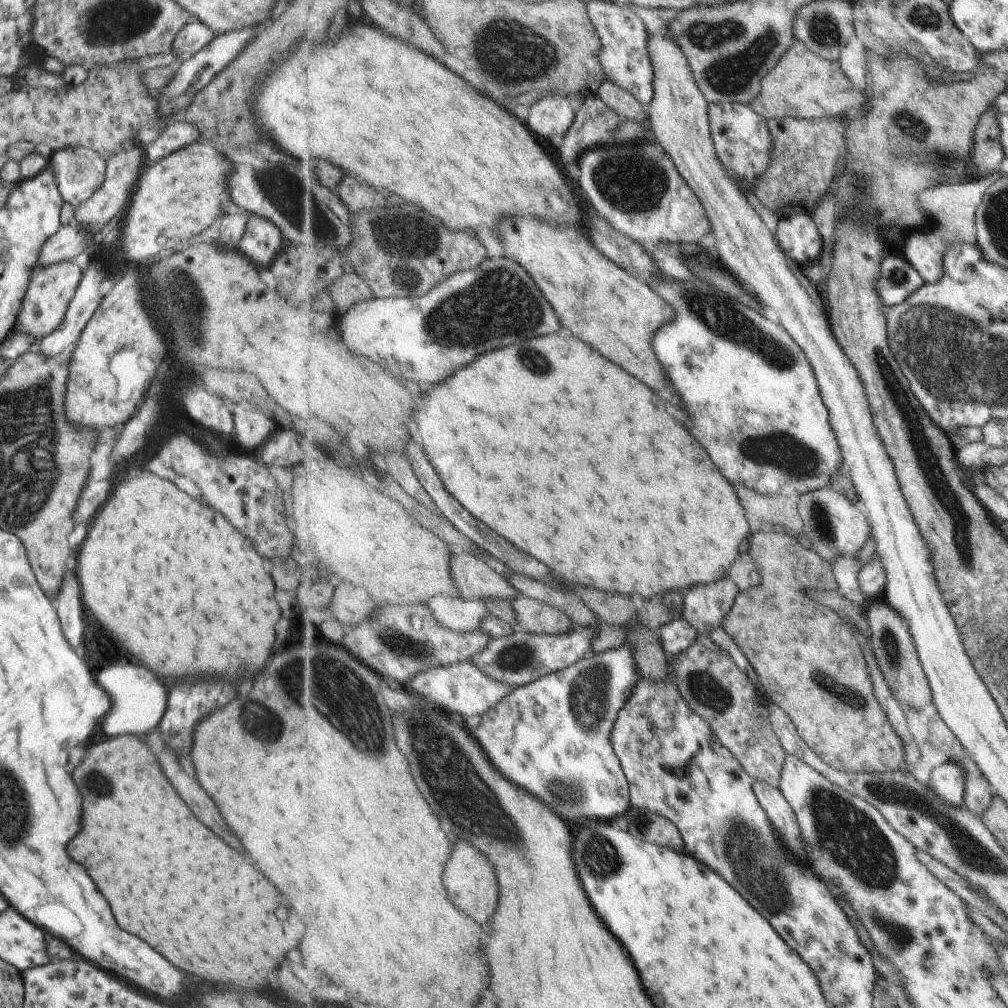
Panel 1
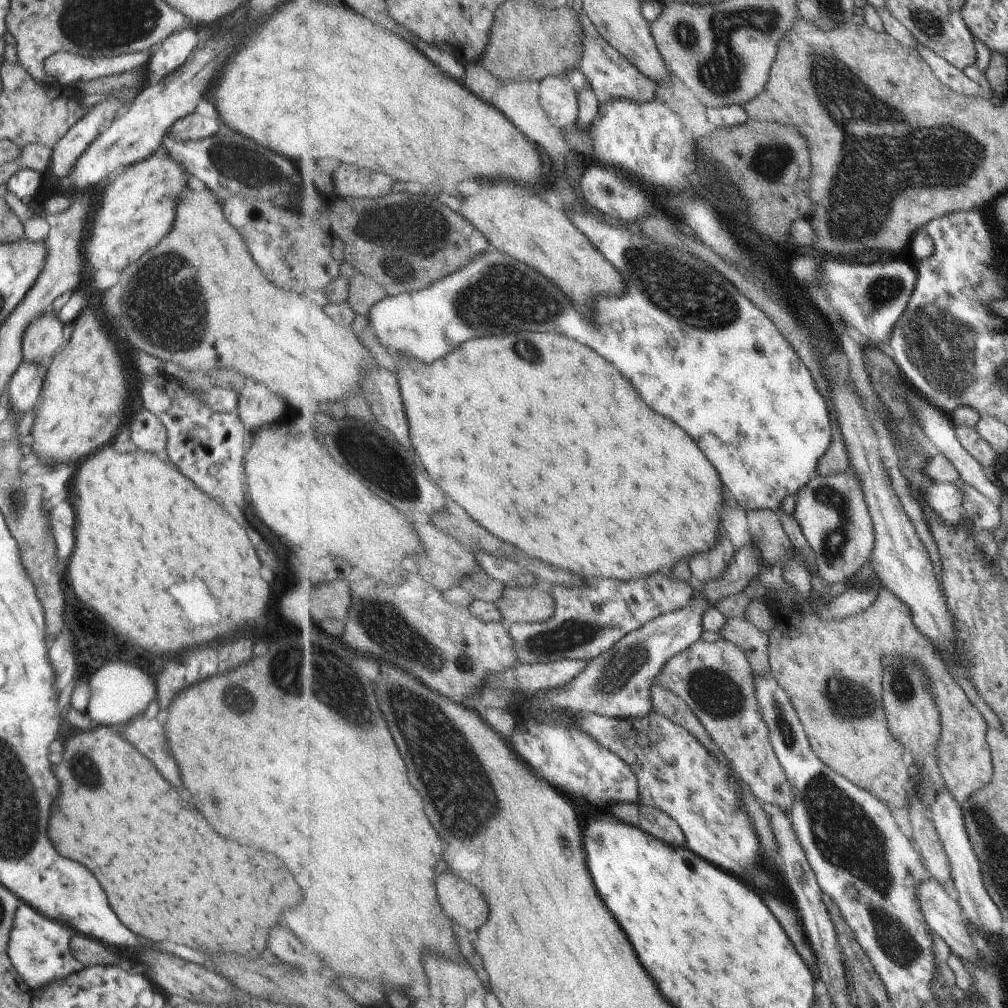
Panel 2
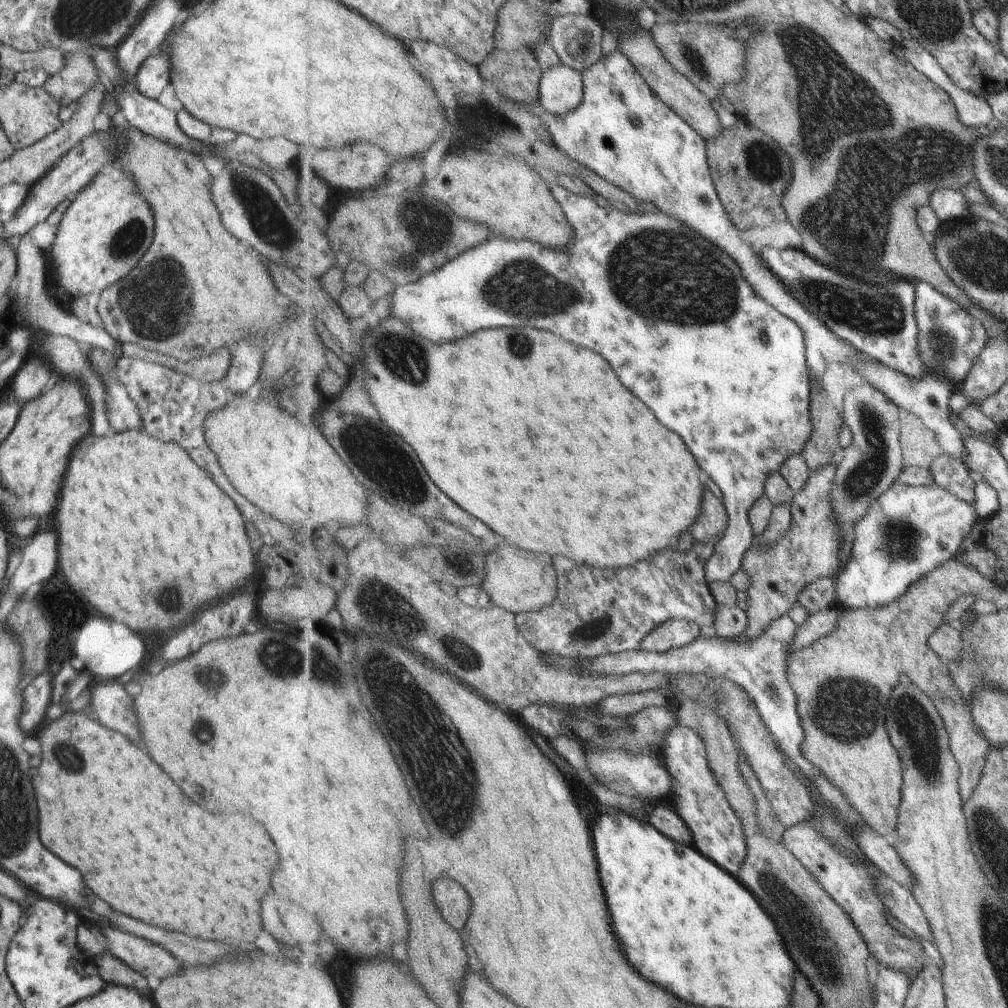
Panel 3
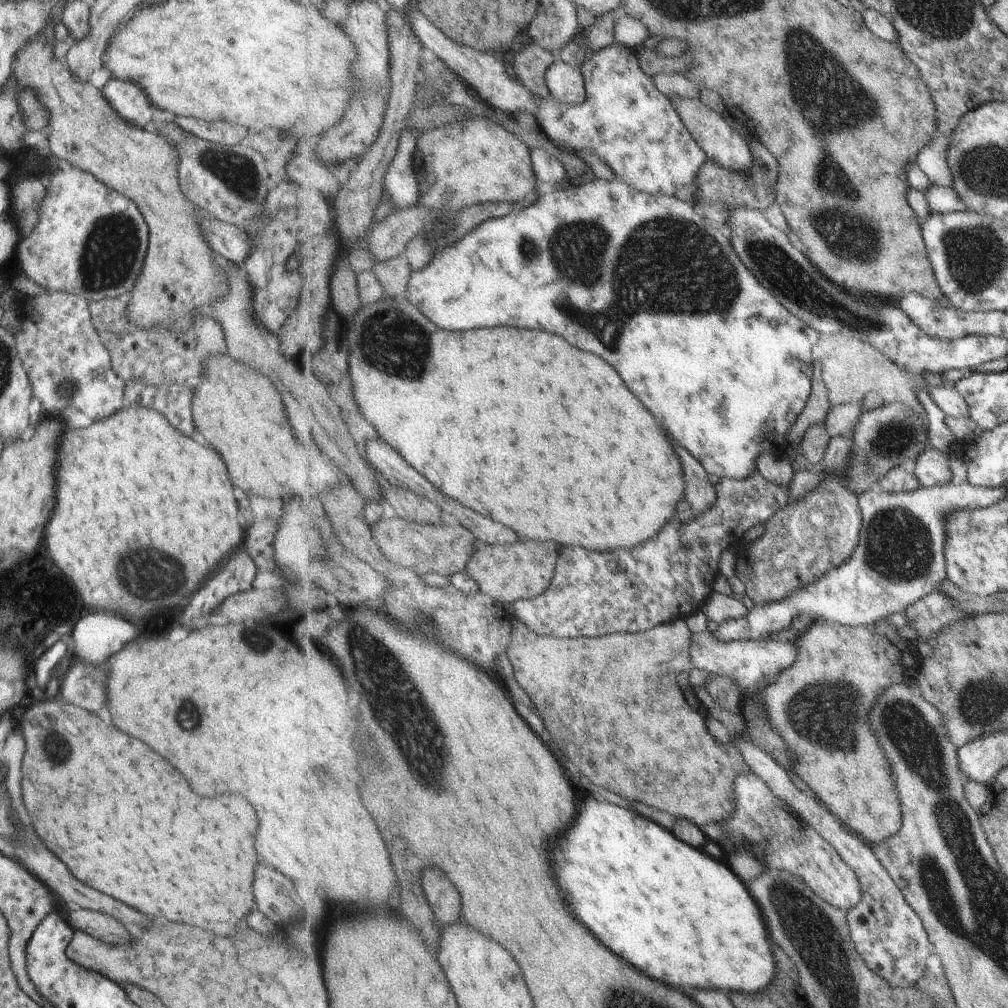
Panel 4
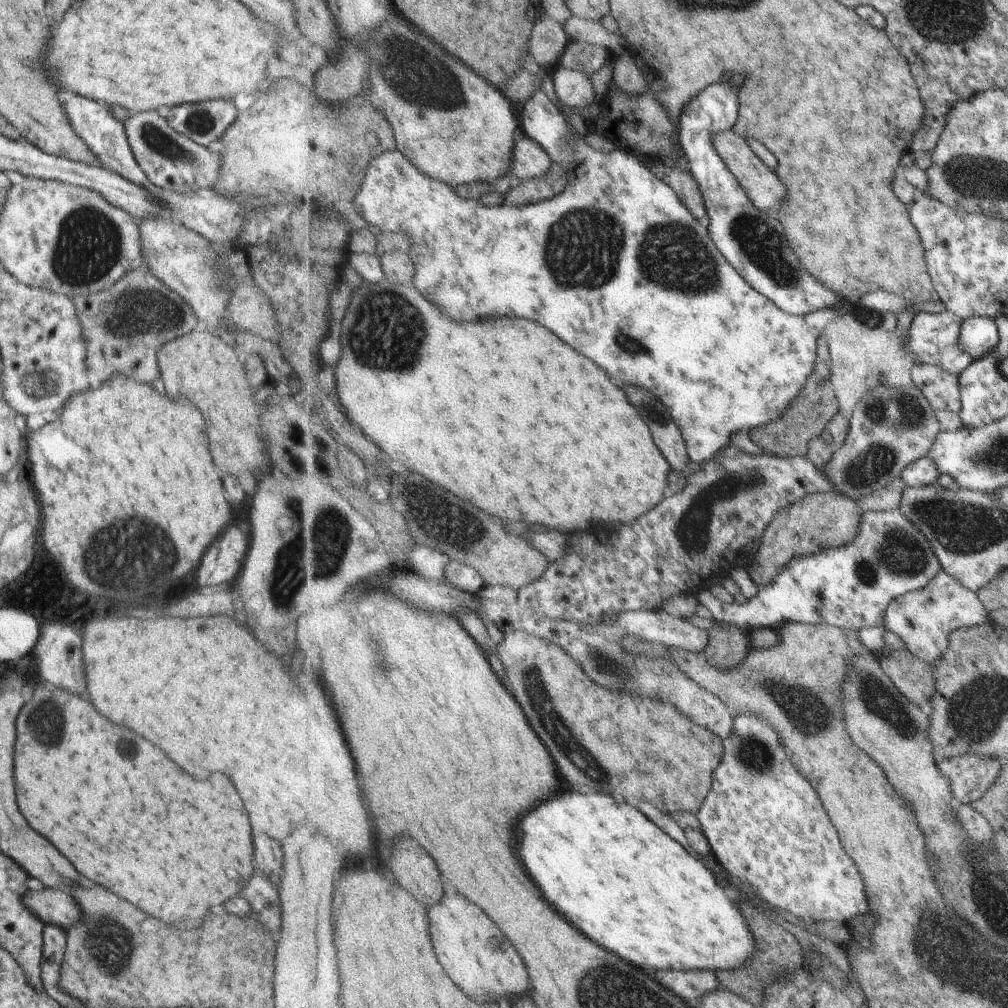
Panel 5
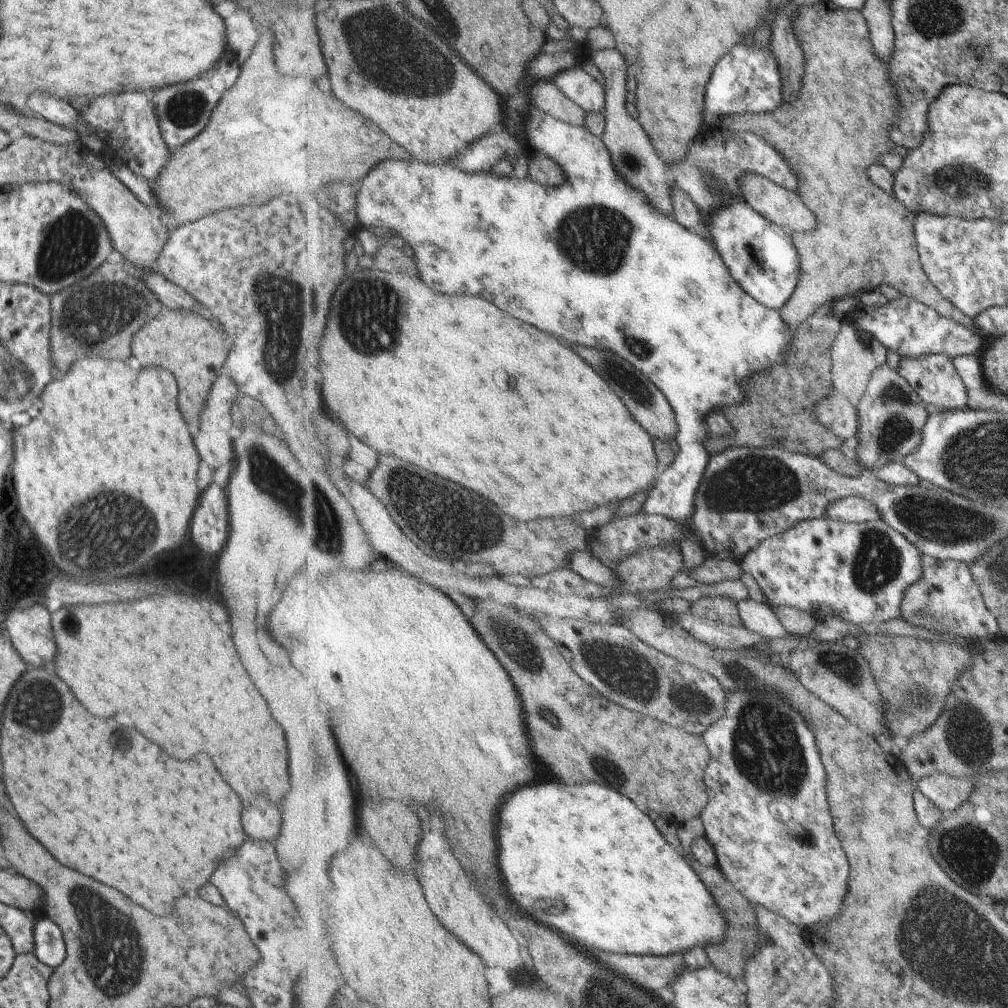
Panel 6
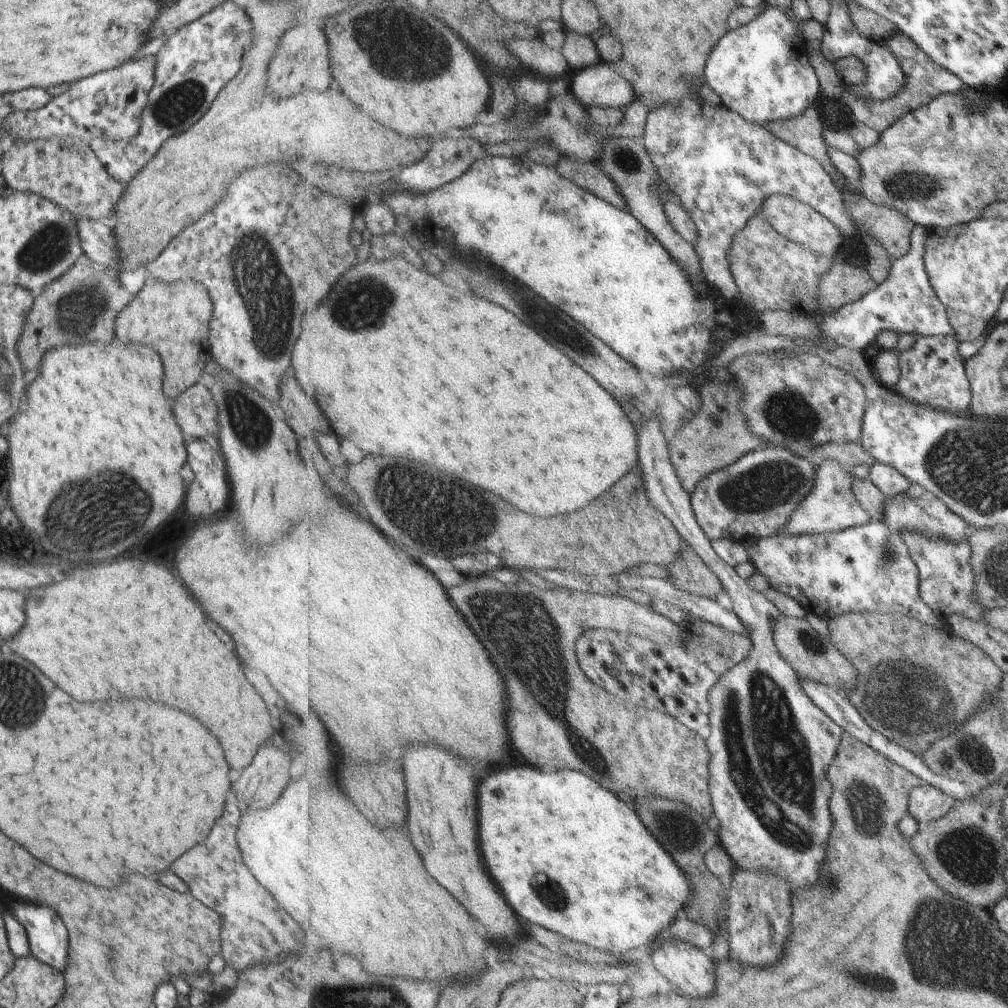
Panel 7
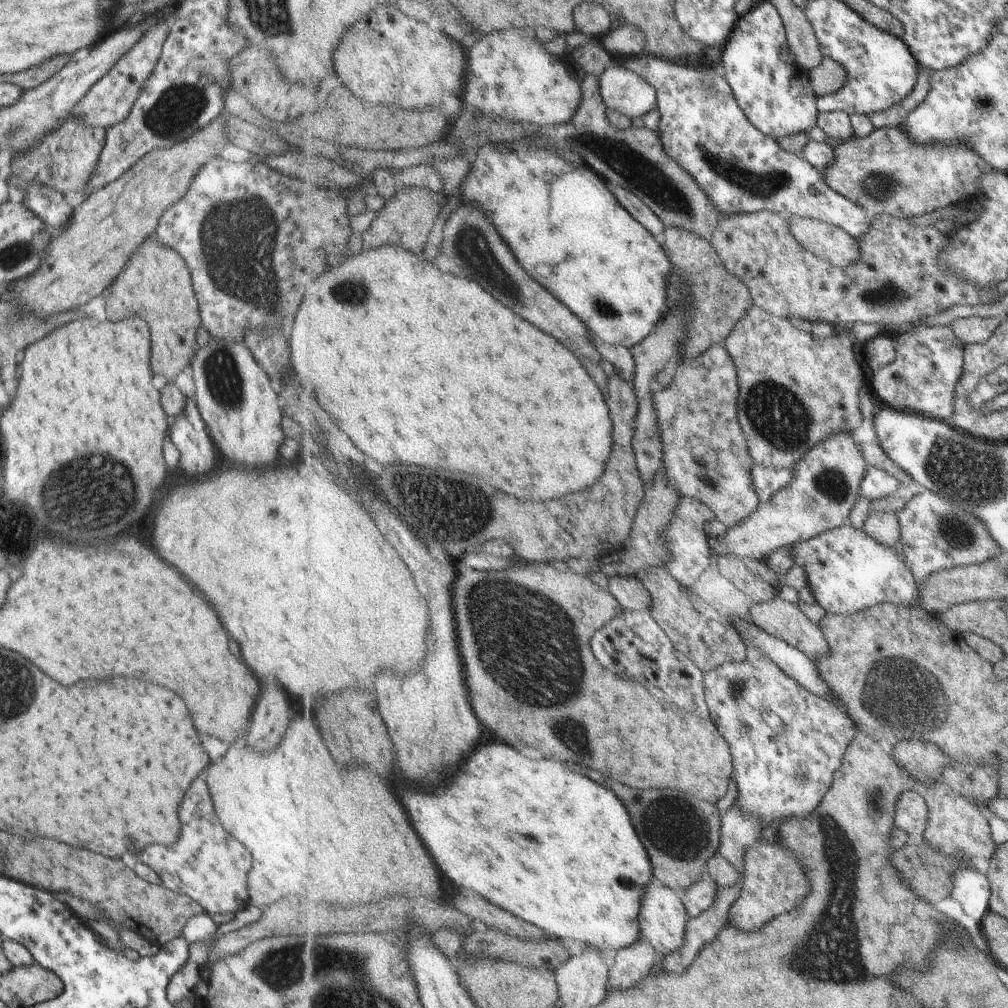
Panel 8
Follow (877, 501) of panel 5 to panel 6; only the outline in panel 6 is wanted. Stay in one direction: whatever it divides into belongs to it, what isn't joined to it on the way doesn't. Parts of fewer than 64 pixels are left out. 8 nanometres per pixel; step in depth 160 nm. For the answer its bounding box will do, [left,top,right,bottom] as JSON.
[825,497,882,523]

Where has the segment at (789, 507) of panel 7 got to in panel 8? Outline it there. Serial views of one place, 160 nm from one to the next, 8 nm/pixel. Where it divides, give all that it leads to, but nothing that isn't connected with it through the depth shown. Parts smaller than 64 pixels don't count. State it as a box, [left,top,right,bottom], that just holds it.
[665,463,795,588]

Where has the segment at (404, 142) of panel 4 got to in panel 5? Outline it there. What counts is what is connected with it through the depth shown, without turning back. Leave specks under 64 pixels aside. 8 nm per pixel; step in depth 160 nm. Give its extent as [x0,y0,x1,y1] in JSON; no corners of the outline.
[353,87,849,466]

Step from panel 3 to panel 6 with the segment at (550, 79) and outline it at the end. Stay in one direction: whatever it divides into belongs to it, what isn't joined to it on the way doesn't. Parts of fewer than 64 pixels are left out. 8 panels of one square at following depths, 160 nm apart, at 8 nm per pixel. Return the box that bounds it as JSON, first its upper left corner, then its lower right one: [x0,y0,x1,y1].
[555,66,606,112]

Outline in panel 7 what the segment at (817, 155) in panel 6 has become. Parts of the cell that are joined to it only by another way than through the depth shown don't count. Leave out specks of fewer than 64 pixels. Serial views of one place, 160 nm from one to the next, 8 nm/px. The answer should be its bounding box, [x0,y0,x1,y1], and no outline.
[842,175,917,260]

